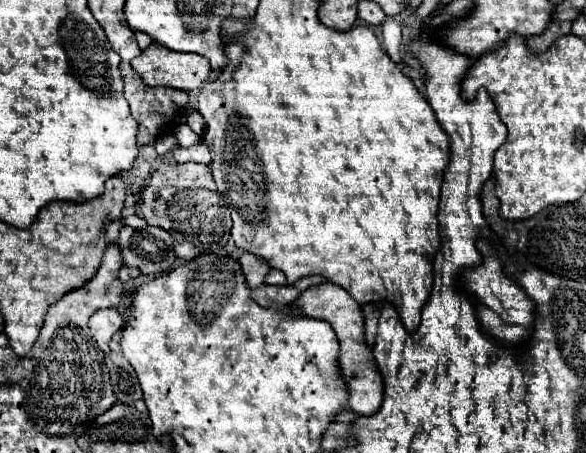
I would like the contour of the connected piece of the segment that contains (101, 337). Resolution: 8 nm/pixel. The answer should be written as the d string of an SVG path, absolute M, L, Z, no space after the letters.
M115 307L95 311L89 319L89 329L97 345L103 349L103 353L109 353L109 341L111 337L123 327L123 317Z

